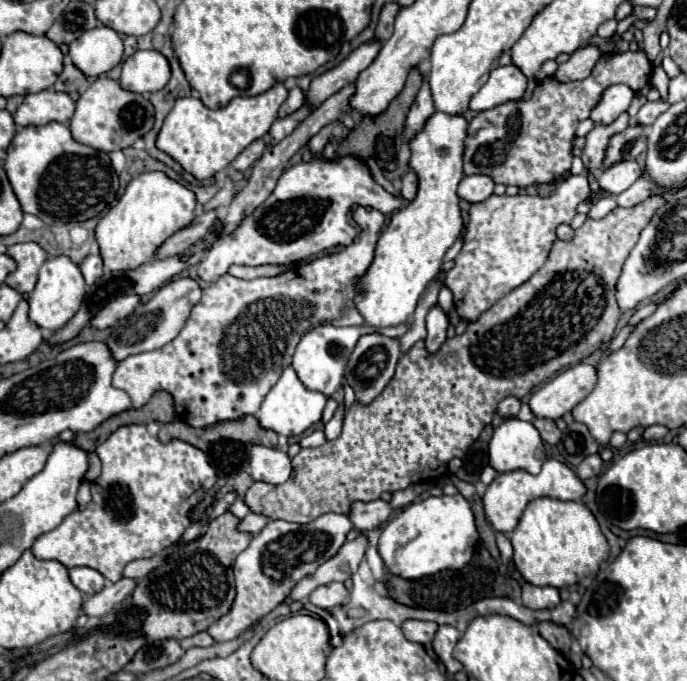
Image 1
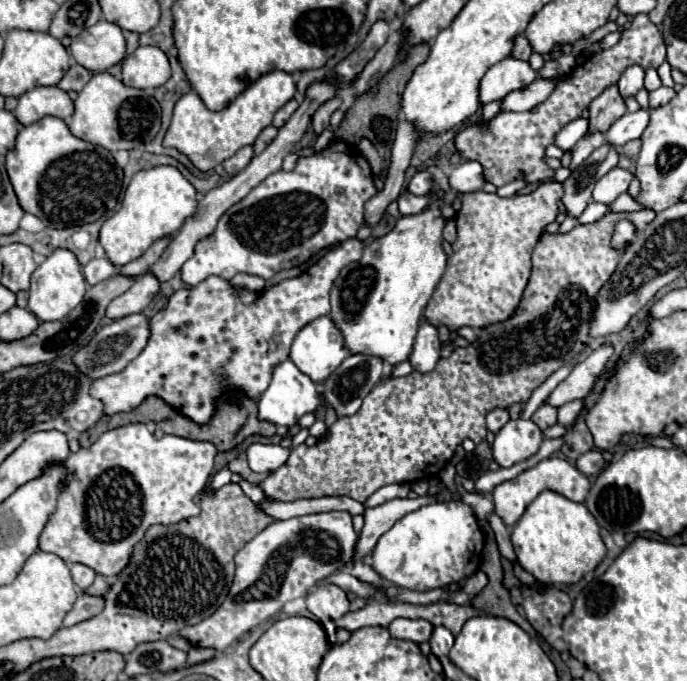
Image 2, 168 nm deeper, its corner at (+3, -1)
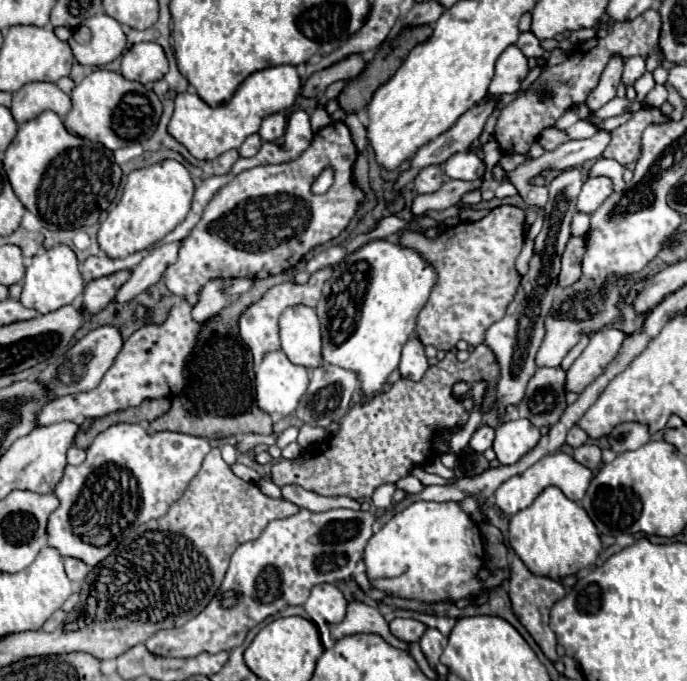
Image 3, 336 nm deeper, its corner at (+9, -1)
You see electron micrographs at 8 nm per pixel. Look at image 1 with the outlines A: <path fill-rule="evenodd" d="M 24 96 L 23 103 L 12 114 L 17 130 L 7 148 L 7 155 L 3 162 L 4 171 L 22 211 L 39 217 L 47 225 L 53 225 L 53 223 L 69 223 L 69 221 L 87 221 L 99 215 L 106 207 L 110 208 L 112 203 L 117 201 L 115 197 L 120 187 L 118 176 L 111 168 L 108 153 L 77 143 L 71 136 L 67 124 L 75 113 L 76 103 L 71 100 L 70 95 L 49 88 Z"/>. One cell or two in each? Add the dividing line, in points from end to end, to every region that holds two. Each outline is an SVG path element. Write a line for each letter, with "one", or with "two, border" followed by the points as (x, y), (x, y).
A: two, border (66, 125), (53, 120), (42, 125), (17, 127)

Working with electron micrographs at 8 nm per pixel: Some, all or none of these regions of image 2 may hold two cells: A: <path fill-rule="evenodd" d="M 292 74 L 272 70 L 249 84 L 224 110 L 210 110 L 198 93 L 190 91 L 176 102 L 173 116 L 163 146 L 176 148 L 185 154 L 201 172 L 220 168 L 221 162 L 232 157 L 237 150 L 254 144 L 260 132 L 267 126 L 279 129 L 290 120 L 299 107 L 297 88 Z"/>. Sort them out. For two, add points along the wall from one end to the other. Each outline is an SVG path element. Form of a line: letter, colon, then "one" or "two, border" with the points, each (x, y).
A: two, border (296, 98), (289, 99), (273, 115), (271, 125)

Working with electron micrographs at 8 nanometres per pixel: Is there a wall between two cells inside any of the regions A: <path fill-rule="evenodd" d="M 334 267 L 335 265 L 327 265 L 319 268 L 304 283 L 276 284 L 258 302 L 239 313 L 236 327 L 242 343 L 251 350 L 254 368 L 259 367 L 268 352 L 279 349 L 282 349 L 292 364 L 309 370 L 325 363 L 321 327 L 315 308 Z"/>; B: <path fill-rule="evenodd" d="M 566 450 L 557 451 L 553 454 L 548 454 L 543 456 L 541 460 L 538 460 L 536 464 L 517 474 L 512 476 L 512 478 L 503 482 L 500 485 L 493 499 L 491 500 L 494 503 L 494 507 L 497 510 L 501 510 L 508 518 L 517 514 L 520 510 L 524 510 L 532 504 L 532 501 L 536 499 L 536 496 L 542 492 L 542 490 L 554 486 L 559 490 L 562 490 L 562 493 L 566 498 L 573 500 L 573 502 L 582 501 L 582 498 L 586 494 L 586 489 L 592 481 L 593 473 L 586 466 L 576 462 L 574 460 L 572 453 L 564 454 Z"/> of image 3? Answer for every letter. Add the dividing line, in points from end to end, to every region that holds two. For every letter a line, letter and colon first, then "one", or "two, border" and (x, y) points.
A: two, border (314, 309), (308, 305), (298, 304), (288, 307), (279, 316), (278, 334), (281, 348)
B: one

